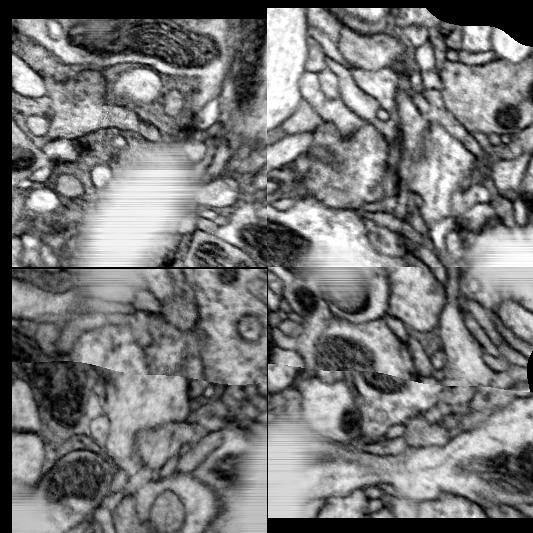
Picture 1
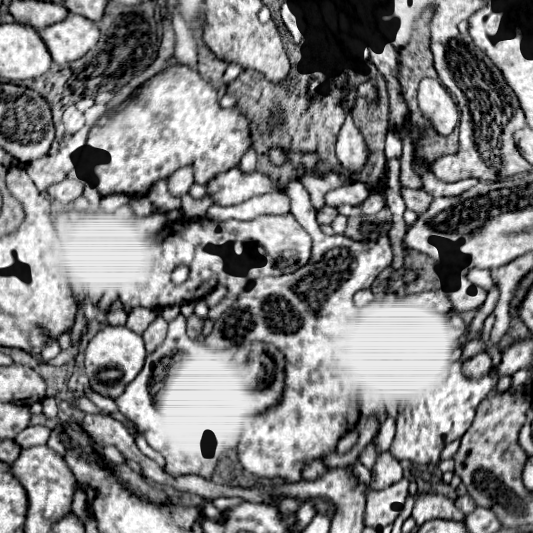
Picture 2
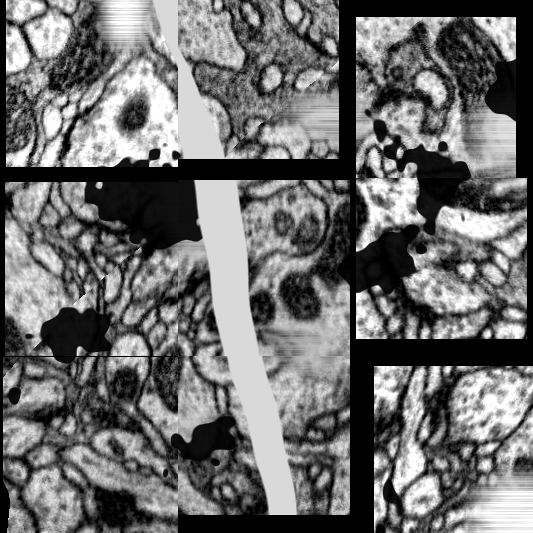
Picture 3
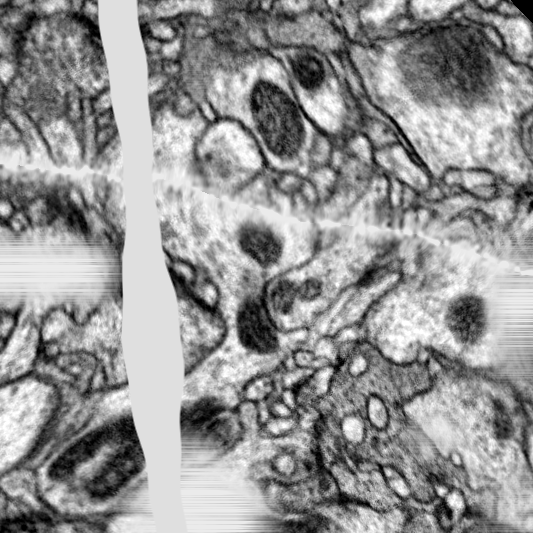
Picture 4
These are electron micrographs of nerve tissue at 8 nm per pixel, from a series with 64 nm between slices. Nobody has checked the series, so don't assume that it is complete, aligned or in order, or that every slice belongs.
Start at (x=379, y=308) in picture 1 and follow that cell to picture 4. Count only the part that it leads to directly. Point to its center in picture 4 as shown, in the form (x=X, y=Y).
(x=229, y=141)

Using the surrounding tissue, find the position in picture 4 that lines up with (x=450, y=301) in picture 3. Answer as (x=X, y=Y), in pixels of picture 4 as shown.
(x=103, y=318)

